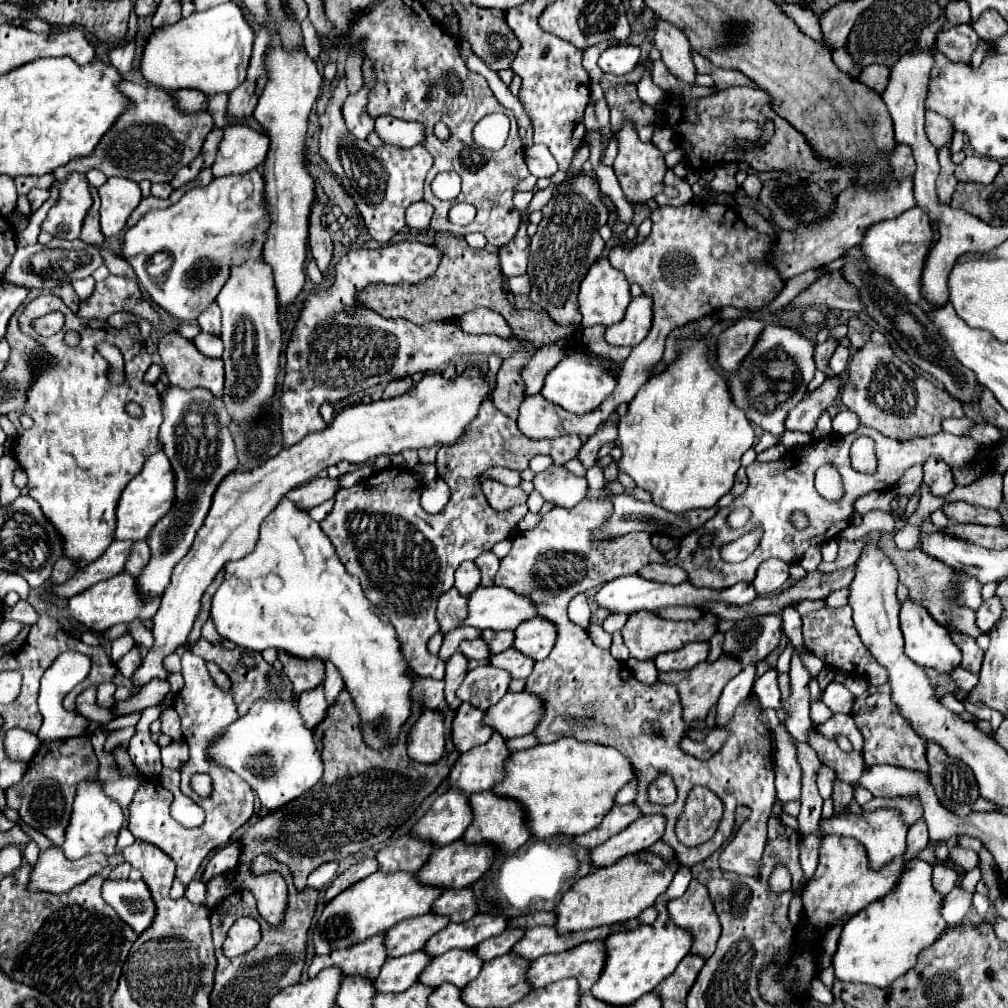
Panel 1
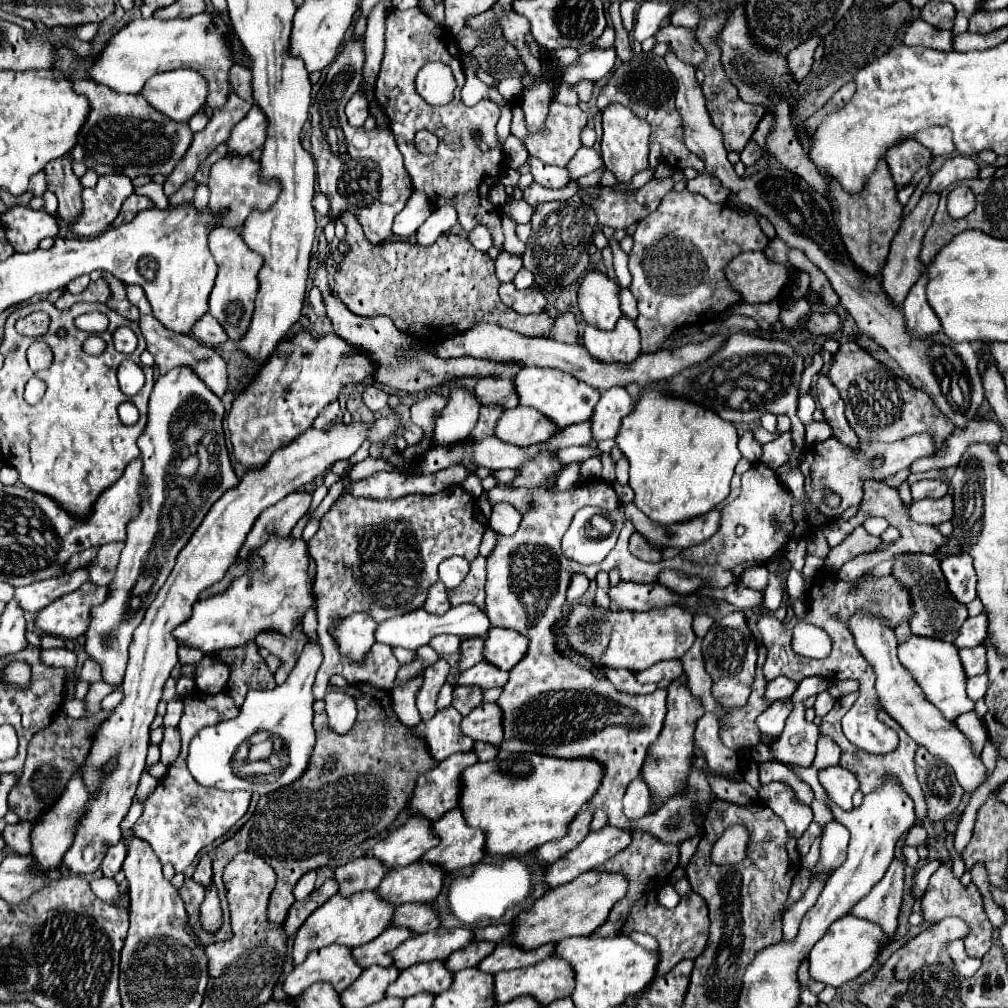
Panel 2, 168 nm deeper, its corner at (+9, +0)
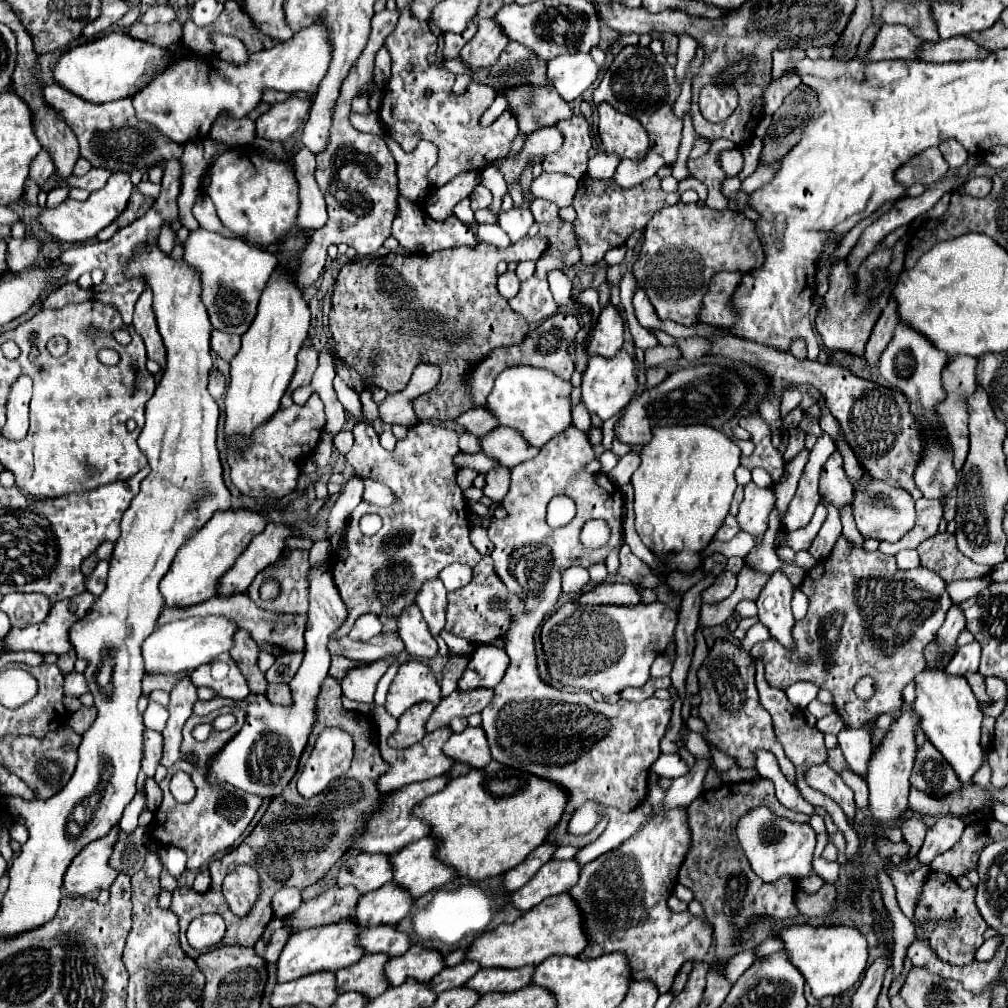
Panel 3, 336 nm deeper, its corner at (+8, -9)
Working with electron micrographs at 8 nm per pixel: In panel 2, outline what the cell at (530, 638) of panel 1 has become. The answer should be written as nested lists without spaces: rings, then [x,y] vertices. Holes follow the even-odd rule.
[[[493,627],[491,633],[487,633],[485,641],[485,659],[493,665],[499,665],[499,669],[513,669],[529,649],[529,639],[513,629]]]

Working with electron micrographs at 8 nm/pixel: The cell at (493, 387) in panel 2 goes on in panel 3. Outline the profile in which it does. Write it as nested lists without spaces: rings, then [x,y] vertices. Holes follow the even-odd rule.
[[[478,406],[478,408],[472,408],[464,414],[460,414],[456,418],[456,424],[478,438],[484,438],[490,430],[496,428],[496,418],[492,418],[492,414],[488,414],[488,410]]]

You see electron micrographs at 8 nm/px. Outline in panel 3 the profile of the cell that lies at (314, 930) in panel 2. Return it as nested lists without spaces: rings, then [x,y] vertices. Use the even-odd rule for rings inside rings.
[[[352,920],[338,922],[336,926],[320,926],[316,930],[302,930],[300,934],[292,934],[286,942],[280,958],[276,960],[276,982],[290,982],[314,972],[338,972],[340,968],[356,964],[364,952],[356,950],[356,926],[352,926]]]

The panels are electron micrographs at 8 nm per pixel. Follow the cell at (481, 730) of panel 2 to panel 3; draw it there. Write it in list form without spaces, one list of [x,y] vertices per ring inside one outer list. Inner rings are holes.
[[[470,726],[460,734],[452,734],[446,740],[442,752],[448,758],[462,762],[462,764],[468,764],[470,768],[476,768],[476,770],[488,766],[488,762],[492,760],[484,730],[482,728],[470,728]]]

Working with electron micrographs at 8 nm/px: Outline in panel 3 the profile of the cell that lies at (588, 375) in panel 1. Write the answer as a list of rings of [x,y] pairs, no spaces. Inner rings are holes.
[[[510,366],[496,378],[494,388],[486,400],[486,408],[494,414],[500,426],[518,430],[528,444],[542,448],[550,438],[554,438],[556,434],[560,434],[560,430],[566,430],[572,424],[570,392],[570,382],[554,376],[544,368]]]

